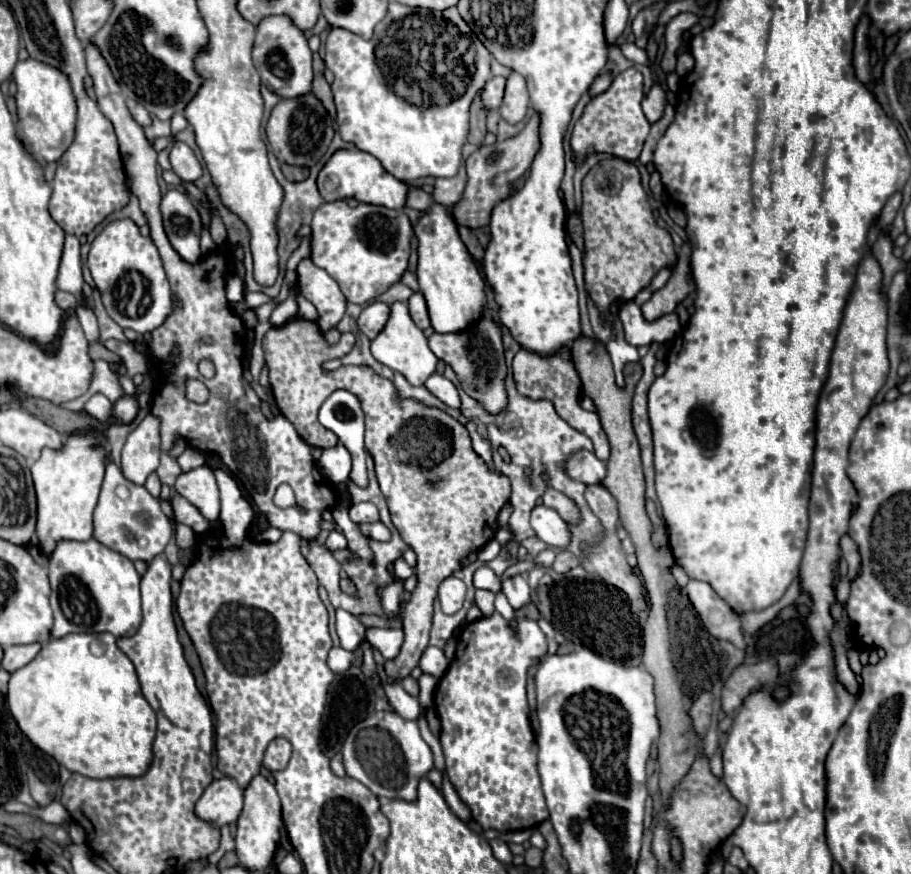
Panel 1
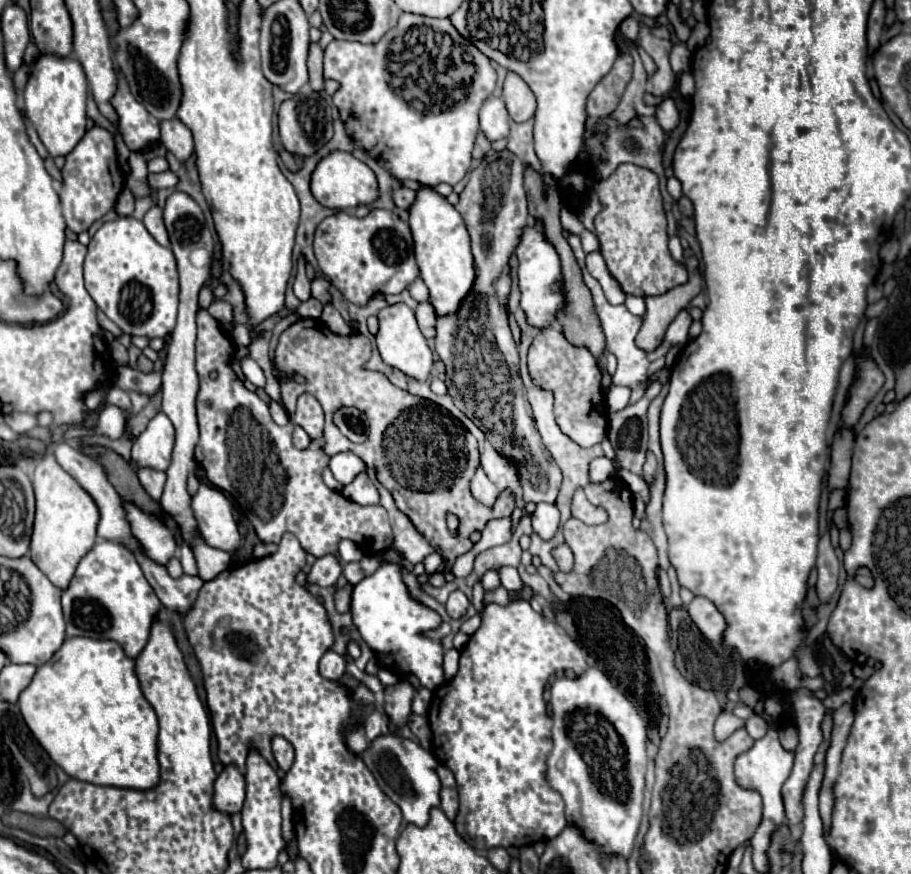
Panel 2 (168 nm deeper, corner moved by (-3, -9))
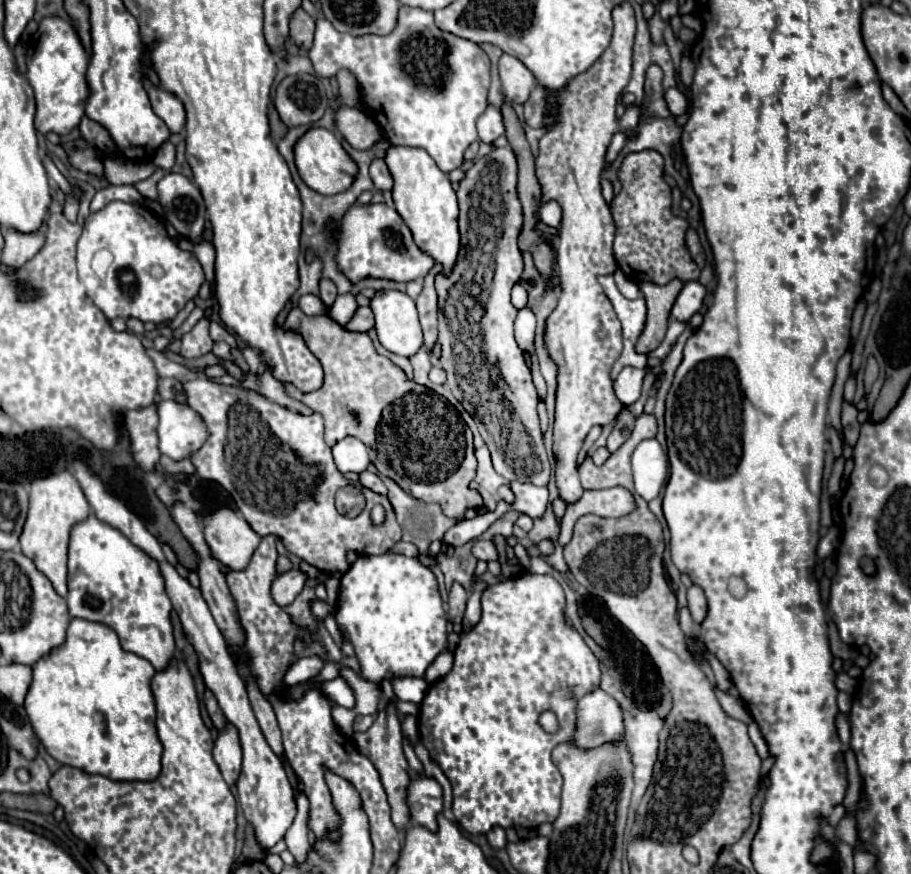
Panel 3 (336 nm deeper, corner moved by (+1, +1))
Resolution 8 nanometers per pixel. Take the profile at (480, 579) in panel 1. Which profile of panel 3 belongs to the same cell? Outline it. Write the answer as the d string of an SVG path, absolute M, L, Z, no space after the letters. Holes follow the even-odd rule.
M522 573L516 579L504 579L496 585L490 585L484 593L482 593L482 617L480 621L466 633L460 635L460 643L454 651L454 665L452 671L434 681L422 703L420 703L420 713L418 713L418 731L420 731L420 739L424 743L424 747L428 749L432 761L436 761L440 765L440 769L444 771L444 775L450 779L452 789L454 789L454 803L452 803L452 811L456 821L460 823L460 827L470 833L470 835L480 835L480 833L488 833L494 825L500 825L504 829L508 827L528 827L528 829L536 829L540 823L552 823L556 821L558 813L560 813L560 791L562 791L562 775L556 769L556 765L550 759L552 749L558 743L564 743L570 739L570 735L574 735L574 711L578 705L578 699L582 695L588 695L590 691L594 691L594 687L600 685L600 661L596 659L596 655L590 651L590 647L586 645L586 641L582 639L582 635L568 625L566 621L566 597L564 591L560 587L560 583L552 577L552 575L534 575L534 573ZM542 711L554 711L558 715L558 723L560 729L558 733L550 735L546 733L540 723L538 717Z

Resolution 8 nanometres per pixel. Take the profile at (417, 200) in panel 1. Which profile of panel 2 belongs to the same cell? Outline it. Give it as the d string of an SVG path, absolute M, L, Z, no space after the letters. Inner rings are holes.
M402 187L402 189L394 191L392 199L394 199L396 207L400 207L400 209L410 209L410 205L412 205L412 203L416 201L416 191L412 191L412 189L406 189L406 187Z

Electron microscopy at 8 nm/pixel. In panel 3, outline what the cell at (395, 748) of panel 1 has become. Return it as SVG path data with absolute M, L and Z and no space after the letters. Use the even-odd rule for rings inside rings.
M412 779L408 787L408 807L416 825L426 827L428 831L436 831L436 817L442 813L442 789L436 779Z

